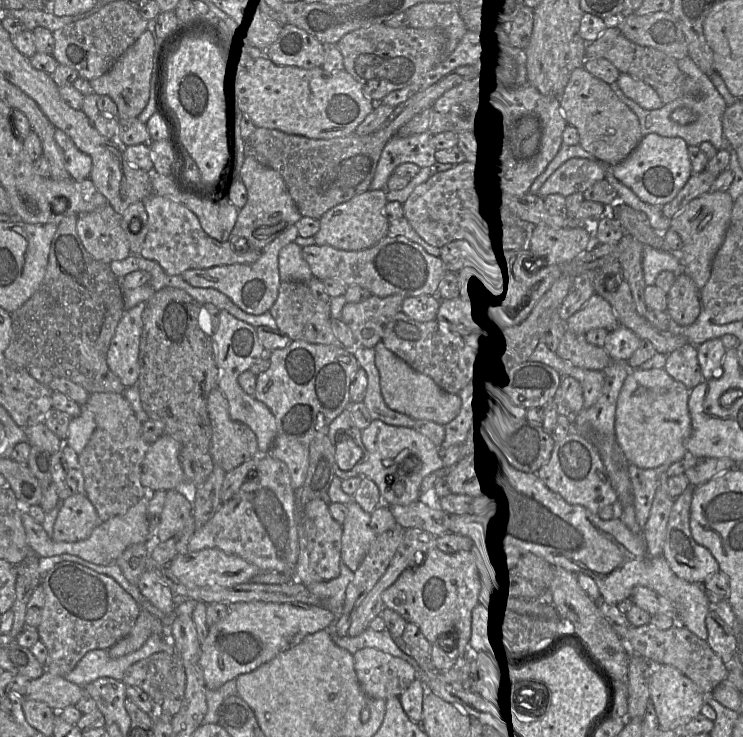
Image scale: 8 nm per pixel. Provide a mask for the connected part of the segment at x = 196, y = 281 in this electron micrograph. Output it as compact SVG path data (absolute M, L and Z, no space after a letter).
M295 225L286 228L279 236L261 250L258 260L251 264L221 265L211 268L190 269L180 276L191 286L213 288L226 295L237 307L248 314L260 315L269 312L278 296L281 284L278 255L289 243L295 242L298 231Z

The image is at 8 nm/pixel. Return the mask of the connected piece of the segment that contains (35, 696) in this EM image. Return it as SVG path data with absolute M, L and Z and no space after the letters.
M45 670L41 677L30 680L25 698L44 702L59 712L68 706L75 706L83 695L83 688Z

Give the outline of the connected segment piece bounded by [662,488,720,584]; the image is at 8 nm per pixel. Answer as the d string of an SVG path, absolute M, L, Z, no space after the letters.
M688 488L677 498L673 499L674 503L668 519L662 555L677 577L691 583L703 584L708 577L719 572L720 569L709 550L698 544L692 536L690 529L692 489Z

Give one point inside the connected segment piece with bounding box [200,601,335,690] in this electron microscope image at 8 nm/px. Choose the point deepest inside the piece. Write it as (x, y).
(252, 633)

